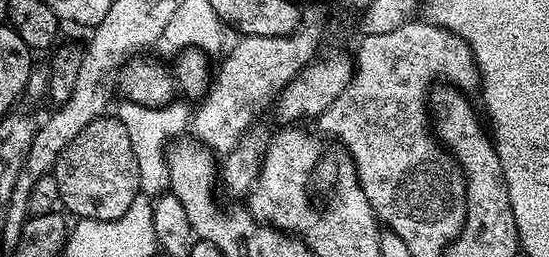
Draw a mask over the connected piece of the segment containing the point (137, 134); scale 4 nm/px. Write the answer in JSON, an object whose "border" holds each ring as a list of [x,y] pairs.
{"border":[[[127,101],[121,104],[121,107],[114,111],[114,115],[122,121],[122,125],[126,125],[126,133],[130,133],[130,145],[134,148],[134,161],[138,161],[141,192],[149,197],[161,196],[168,191],[170,185],[166,148],[173,137],[183,136],[189,130],[189,104],[184,101],[173,101],[165,107],[147,107]]]}

